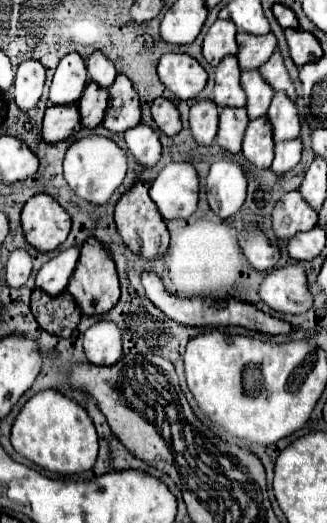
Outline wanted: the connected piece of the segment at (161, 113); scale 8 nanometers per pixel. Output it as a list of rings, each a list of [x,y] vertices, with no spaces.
[[[157,98],[151,106],[151,116],[157,124],[157,128],[167,134],[167,136],[175,136],[181,130],[181,120],[179,120],[179,112],[177,108],[165,100],[165,98]]]

